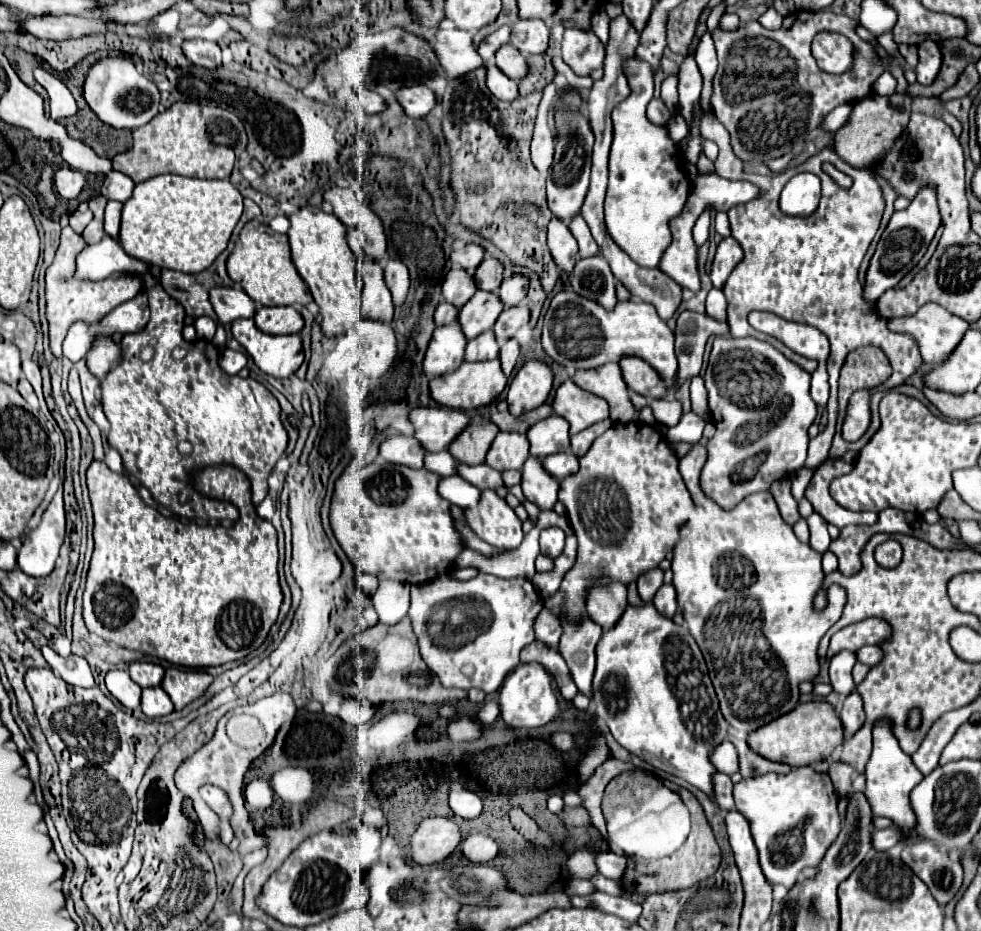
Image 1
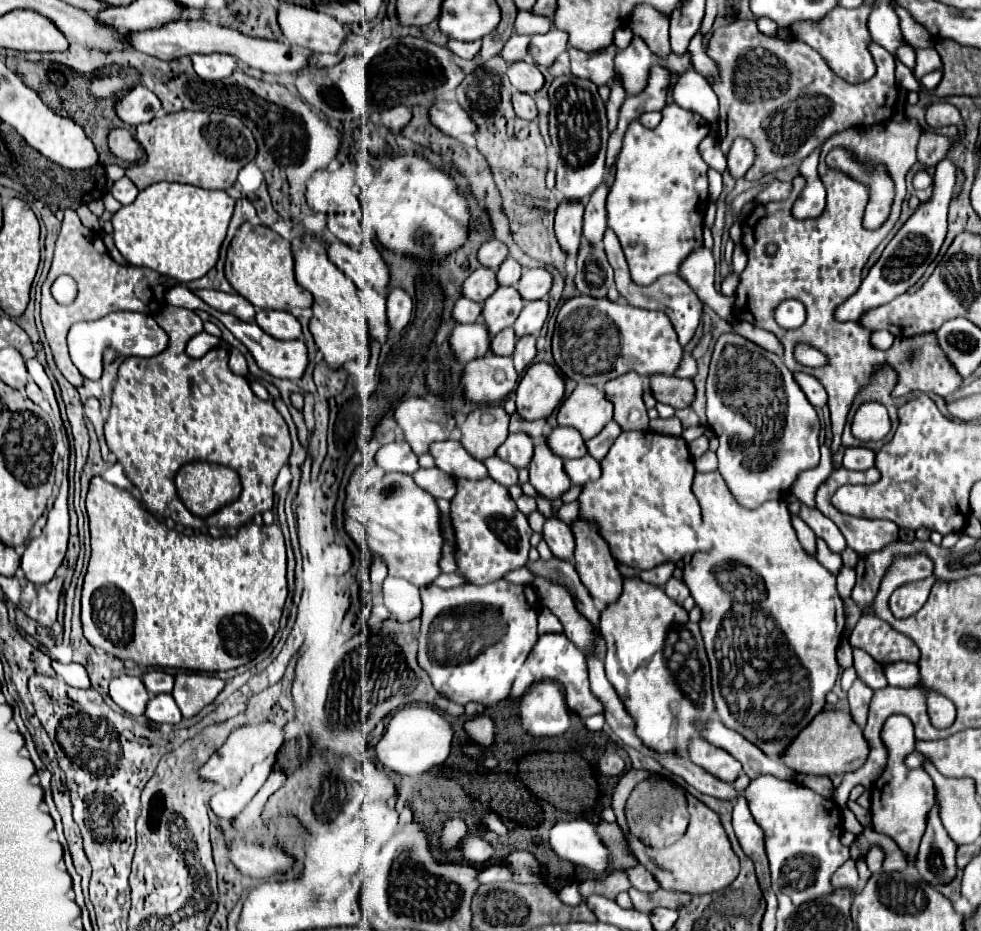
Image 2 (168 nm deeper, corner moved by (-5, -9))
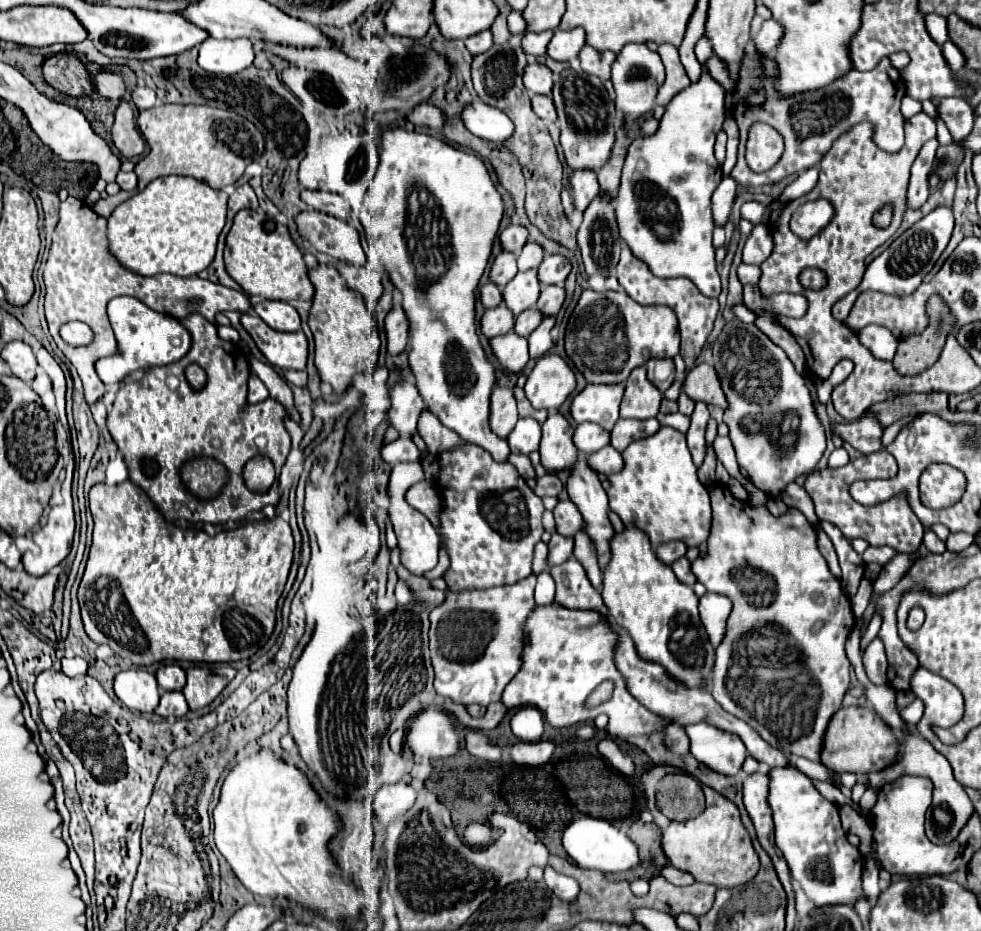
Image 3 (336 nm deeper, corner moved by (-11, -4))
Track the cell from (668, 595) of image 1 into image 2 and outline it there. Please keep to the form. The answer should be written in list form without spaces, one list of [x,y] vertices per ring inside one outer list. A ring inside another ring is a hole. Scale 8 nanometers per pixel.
[[[670,579],[670,581],[664,585],[664,591],[666,591],[666,595],[668,595],[674,603],[678,603],[678,605],[682,605],[684,599],[690,595],[688,587],[686,587],[682,581],[676,581],[676,579]]]

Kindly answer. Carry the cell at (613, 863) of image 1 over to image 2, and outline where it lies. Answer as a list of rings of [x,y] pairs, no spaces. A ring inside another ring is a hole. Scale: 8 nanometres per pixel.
[[[636,865],[636,867],[630,867],[626,869],[626,877],[630,881],[630,885],[642,893],[650,893],[650,891],[656,891],[658,889],[658,883],[652,879],[652,875],[642,867],[642,865]]]

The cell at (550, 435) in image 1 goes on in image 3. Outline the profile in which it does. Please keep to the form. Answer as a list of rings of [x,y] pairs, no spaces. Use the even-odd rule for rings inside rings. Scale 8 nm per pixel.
[[[582,422],[574,432],[574,444],[576,444],[578,452],[592,454],[592,452],[604,448],[606,444],[610,444],[610,432],[598,424]]]

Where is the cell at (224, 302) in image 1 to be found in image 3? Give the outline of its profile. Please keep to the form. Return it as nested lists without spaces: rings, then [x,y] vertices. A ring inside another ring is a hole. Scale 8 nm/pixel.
[[[68,196],[60,202],[60,218],[52,234],[52,246],[48,252],[48,262],[44,268],[44,284],[46,284],[46,320],[50,334],[56,346],[64,352],[64,356],[74,364],[78,376],[82,378],[84,398],[88,404],[94,404],[104,396],[105,384],[96,374],[96,360],[100,356],[110,356],[118,352],[114,332],[106,316],[106,304],[116,296],[134,296],[142,300],[156,312],[164,312],[174,318],[186,318],[190,312],[200,312],[208,322],[216,324],[216,314],[226,310],[238,312],[252,312],[250,298],[244,292],[236,292],[232,288],[214,284],[210,280],[202,280],[198,276],[174,276],[174,274],[160,274],[160,276],[140,276],[126,268],[122,268],[112,254],[106,250],[106,220],[98,216],[86,202]],[[80,320],[88,324],[94,332],[94,340],[90,346],[66,346],[60,338],[58,330],[64,322]]]

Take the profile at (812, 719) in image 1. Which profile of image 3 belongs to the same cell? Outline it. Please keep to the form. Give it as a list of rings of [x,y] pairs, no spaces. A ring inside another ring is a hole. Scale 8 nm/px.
[[[850,706],[838,710],[838,714],[830,720],[822,748],[822,764],[836,774],[870,774],[892,766],[898,754],[900,742],[894,736],[892,728],[870,706]]]

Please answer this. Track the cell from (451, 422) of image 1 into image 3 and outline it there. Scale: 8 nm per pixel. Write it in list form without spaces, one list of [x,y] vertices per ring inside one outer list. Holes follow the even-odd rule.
[[[400,380],[390,388],[390,424],[404,436],[412,436],[416,432],[418,414],[424,410],[424,402],[418,394],[418,388],[410,380]]]

